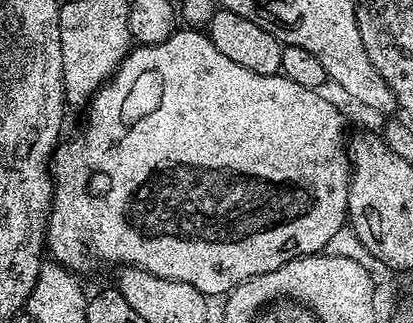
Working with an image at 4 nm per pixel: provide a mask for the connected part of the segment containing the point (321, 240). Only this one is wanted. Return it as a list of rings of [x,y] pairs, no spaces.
[[[178,28],[172,36],[168,36],[168,40],[164,40],[160,44],[152,44],[151,46],[135,45],[130,53],[126,55],[126,59],[118,66],[112,75],[112,80],[106,85],[99,88],[97,94],[90,99],[86,114],[86,131],[83,132],[82,138],[67,137],[55,149],[52,159],[52,177],[54,179],[54,199],[52,200],[52,208],[50,209],[50,219],[46,225],[46,250],[49,257],[57,262],[59,266],[66,267],[71,272],[83,272],[94,261],[99,258],[102,262],[122,262],[123,267],[138,266],[144,272],[152,272],[152,276],[160,276],[164,280],[176,280],[184,284],[192,284],[192,288],[196,288],[202,294],[213,296],[225,296],[230,291],[236,289],[241,282],[247,282],[252,276],[263,274],[264,272],[272,272],[276,268],[280,268],[284,264],[288,264],[297,258],[307,258],[310,254],[321,254],[326,249],[328,240],[332,240],[332,236],[336,236],[336,232],[340,232],[340,228],[347,225],[348,215],[348,188],[350,187],[350,176],[352,167],[350,164],[350,156],[348,153],[348,133],[346,134],[346,122],[342,119],[342,114],[325,98],[325,93],[317,90],[309,90],[308,88],[300,88],[300,84],[292,84],[292,80],[283,78],[281,73],[277,74],[257,74],[256,72],[248,72],[248,68],[240,68],[240,64],[232,64],[232,60],[228,60],[228,56],[216,52],[216,44],[212,44],[209,33],[203,32],[198,28]]]

